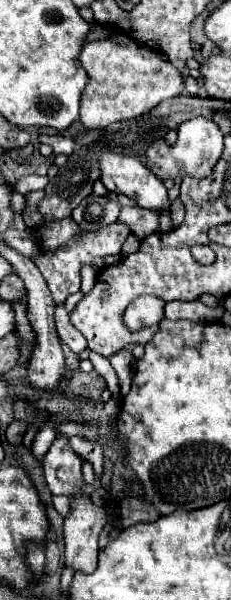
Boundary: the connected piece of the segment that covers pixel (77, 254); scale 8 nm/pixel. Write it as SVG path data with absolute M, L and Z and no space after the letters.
M113 223L109 227L103 227L99 231L93 233L83 233L83 237L71 239L63 249L55 251L55 253L41 253L35 259L35 265L39 267L39 271L43 273L55 303L63 303L67 299L67 295L79 291L79 271L83 263L93 263L95 257L105 257L105 255L121 255L121 245L125 243L125 239L131 235L129 227L123 223Z

